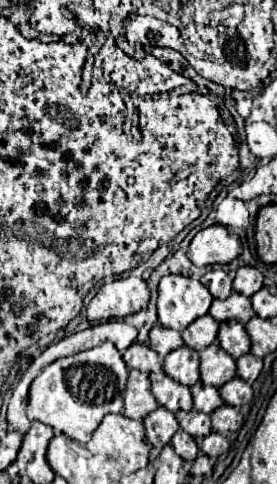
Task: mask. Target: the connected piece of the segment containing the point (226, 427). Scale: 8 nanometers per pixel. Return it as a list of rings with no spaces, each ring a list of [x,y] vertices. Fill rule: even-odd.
[[[221,406],[211,414],[211,426],[215,432],[237,432],[244,422],[244,417],[241,416],[239,410],[235,410],[233,406]]]

